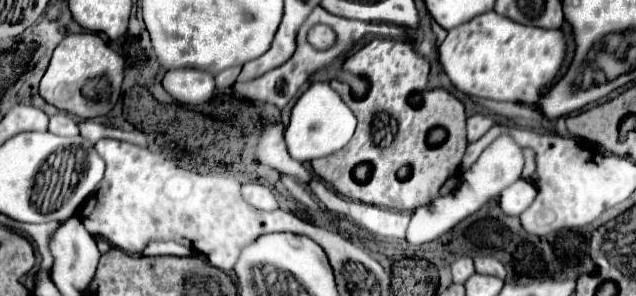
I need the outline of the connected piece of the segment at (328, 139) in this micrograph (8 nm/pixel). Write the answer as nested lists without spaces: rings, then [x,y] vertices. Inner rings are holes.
[[[314,82],[294,104],[290,114],[290,124],[286,128],[286,146],[294,160],[310,162],[316,158],[330,156],[342,150],[352,138],[356,128],[356,118],[352,110],[342,102],[342,98],[330,88],[328,82]]]

